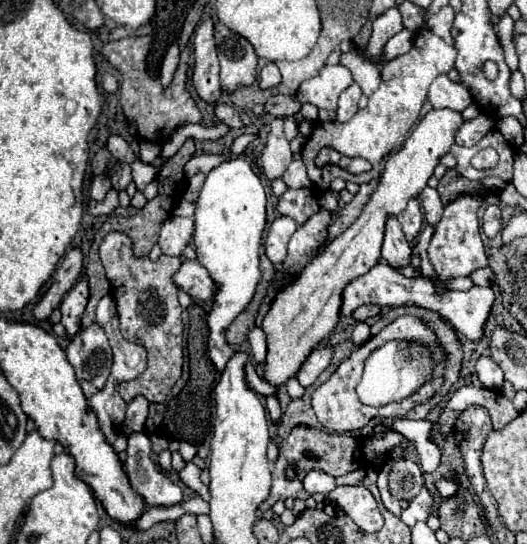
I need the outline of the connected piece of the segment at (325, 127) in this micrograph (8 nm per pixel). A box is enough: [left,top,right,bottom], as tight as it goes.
[301,29,457,183]

